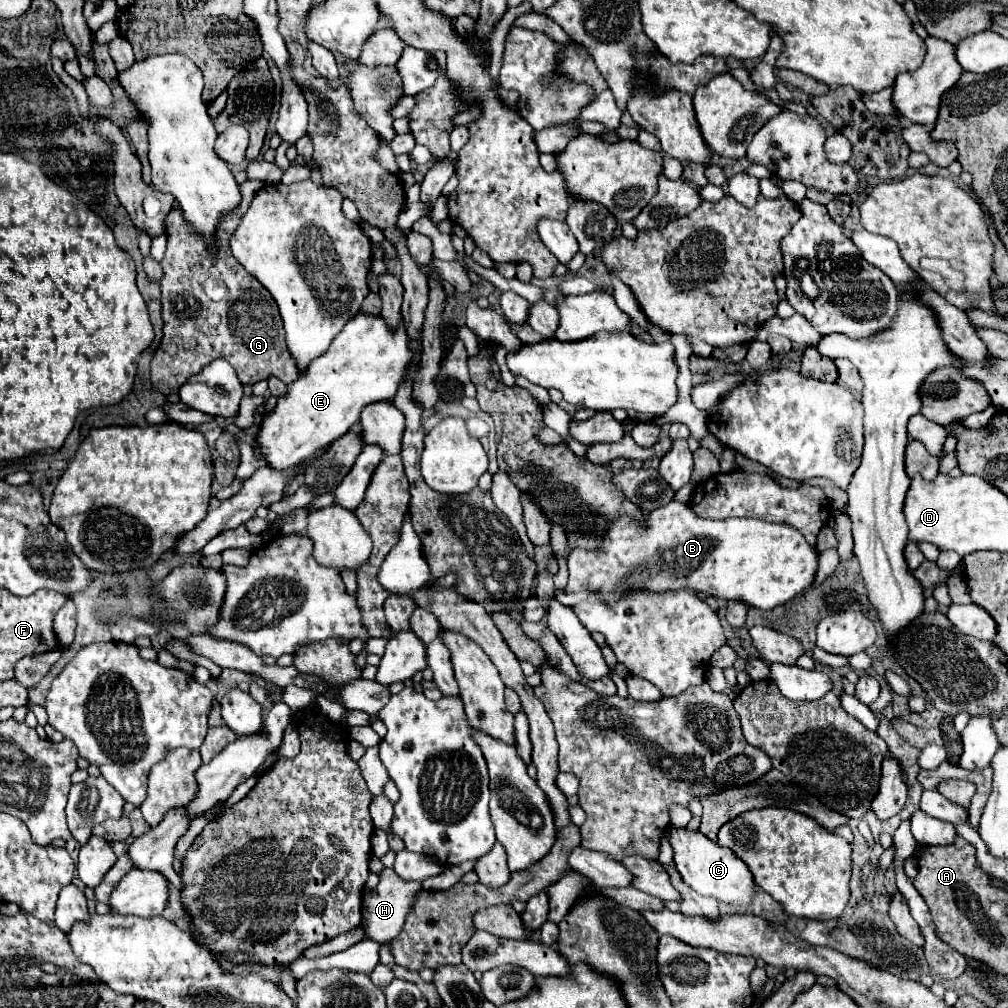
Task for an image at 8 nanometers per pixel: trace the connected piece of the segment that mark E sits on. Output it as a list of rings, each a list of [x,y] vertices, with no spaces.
[[[353,317],[331,347],[315,357],[295,383],[287,385],[287,393],[277,399],[273,411],[259,423],[255,443],[261,457],[273,469],[287,469],[343,437],[359,421],[365,405],[393,401],[411,357],[403,325],[391,333],[381,317]]]

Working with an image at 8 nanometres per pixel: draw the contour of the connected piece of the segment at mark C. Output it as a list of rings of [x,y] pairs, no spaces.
[[[669,827],[667,837],[673,847],[675,869],[681,873],[683,881],[691,889],[695,889],[701,895],[709,895],[709,897],[715,897],[717,901],[731,903],[731,905],[749,903],[753,889],[755,889],[751,871],[747,871],[747,865],[737,855],[733,855],[733,851],[729,847],[721,847],[715,841],[707,839],[701,831],[691,831],[687,827],[683,827],[683,829]]]

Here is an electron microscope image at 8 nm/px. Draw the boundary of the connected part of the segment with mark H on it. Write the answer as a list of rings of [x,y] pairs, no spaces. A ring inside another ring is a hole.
[[[383,869],[381,875],[379,875],[379,883],[373,891],[363,891],[363,907],[361,907],[361,927],[365,929],[365,935],[377,943],[387,943],[391,939],[395,939],[401,929],[403,929],[403,923],[405,923],[405,917],[407,917],[407,911],[411,911],[411,903],[413,903],[413,895],[421,891],[421,883],[417,881],[407,881],[403,883],[403,879],[399,879],[395,875],[393,869]]]

